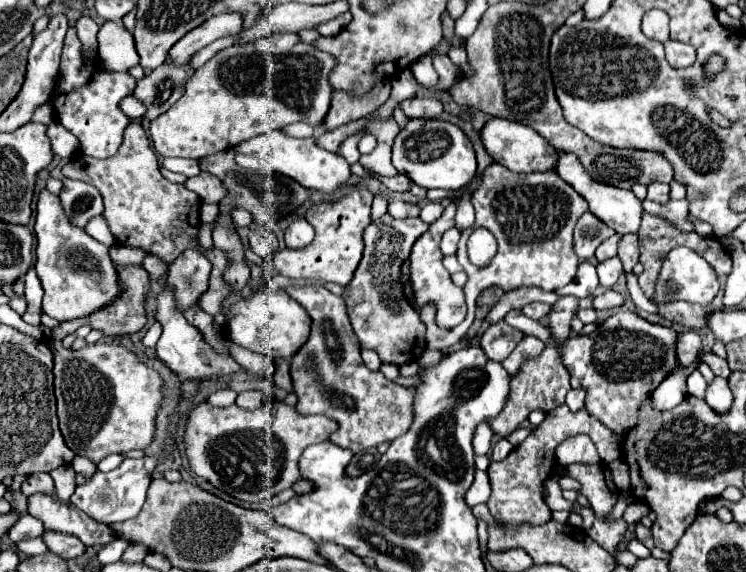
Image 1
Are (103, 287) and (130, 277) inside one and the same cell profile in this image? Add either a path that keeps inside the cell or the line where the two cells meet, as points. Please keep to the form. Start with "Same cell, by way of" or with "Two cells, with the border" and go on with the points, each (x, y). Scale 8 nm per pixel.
Two cells, with the border (93, 313), (104, 309), (105, 305), (109, 305), (110, 302), (116, 301), (117, 297), (121, 296), (121, 287), (119, 287), (117, 275), (118, 267)

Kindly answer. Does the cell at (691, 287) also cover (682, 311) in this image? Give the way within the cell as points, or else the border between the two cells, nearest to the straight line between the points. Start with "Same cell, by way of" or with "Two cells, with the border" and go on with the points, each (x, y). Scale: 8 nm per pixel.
Two cells, with the border (657, 303), (668, 303), (681, 300), (689, 303), (697, 303), (697, 305), (708, 305), (719, 294), (719, 291), (722, 290)

